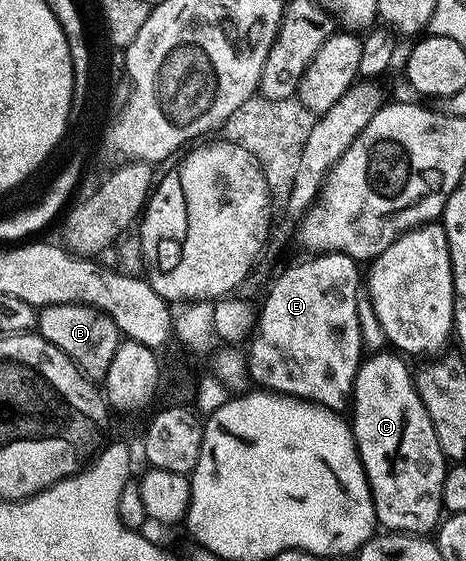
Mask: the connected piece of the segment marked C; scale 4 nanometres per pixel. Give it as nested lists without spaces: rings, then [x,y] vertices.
[[[377,350],[375,353],[372,353],[377,353],[377,355],[372,355],[369,357],[369,359],[367,356],[367,358],[365,358],[363,362],[361,362],[360,368],[356,371],[354,398],[350,404],[350,416],[352,415],[352,419],[350,418],[350,426],[352,428],[352,435],[356,438],[356,451],[360,455],[360,460],[362,461],[362,465],[364,466],[364,472],[366,473],[366,477],[368,478],[368,488],[370,488],[370,490],[372,491],[372,500],[374,501],[374,509],[376,510],[377,524],[379,524],[381,528],[387,529],[389,532],[392,533],[403,533],[406,535],[418,535],[424,537],[427,536],[429,533],[435,532],[437,530],[438,524],[441,522],[442,519],[442,512],[444,511],[444,502],[442,501],[442,481],[444,480],[444,473],[446,470],[446,460],[444,454],[442,453],[442,449],[438,449],[438,437],[434,437],[434,425],[430,425],[430,413],[426,413],[426,405],[422,405],[422,401],[420,400],[420,398],[418,397],[418,393],[416,392],[413,372],[411,370],[408,372],[407,365],[403,363],[403,361],[405,362],[405,360],[401,358],[399,354],[393,353],[391,350],[388,350],[389,352],[379,351],[380,350]]]

